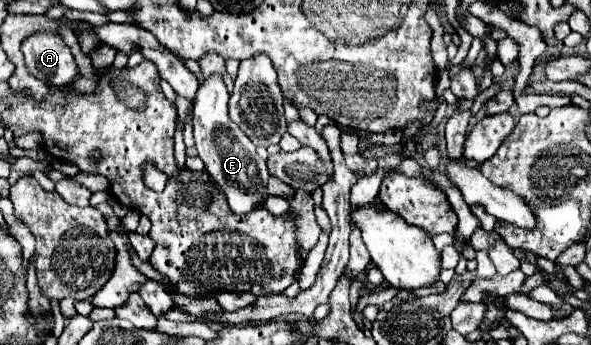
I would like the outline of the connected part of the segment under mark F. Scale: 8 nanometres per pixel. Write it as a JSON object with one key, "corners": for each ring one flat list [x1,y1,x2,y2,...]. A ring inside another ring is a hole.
{"corners":[[219,74,207,78,193,100,193,134,199,158,205,162,205,170,225,194,233,214,249,214,267,198,269,172,265,160,255,152,255,144,241,132,241,128,227,114,229,92]]}

